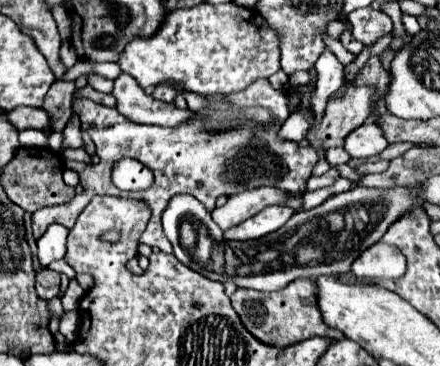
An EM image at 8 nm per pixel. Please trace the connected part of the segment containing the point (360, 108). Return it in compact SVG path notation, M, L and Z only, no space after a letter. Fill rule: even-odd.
M345 84L341 92L341 98L335 98L327 104L325 118L321 118L321 122L315 122L305 136L309 140L309 146L315 150L343 146L347 134L369 118L369 98L373 94L373 88L357 88L353 84Z

